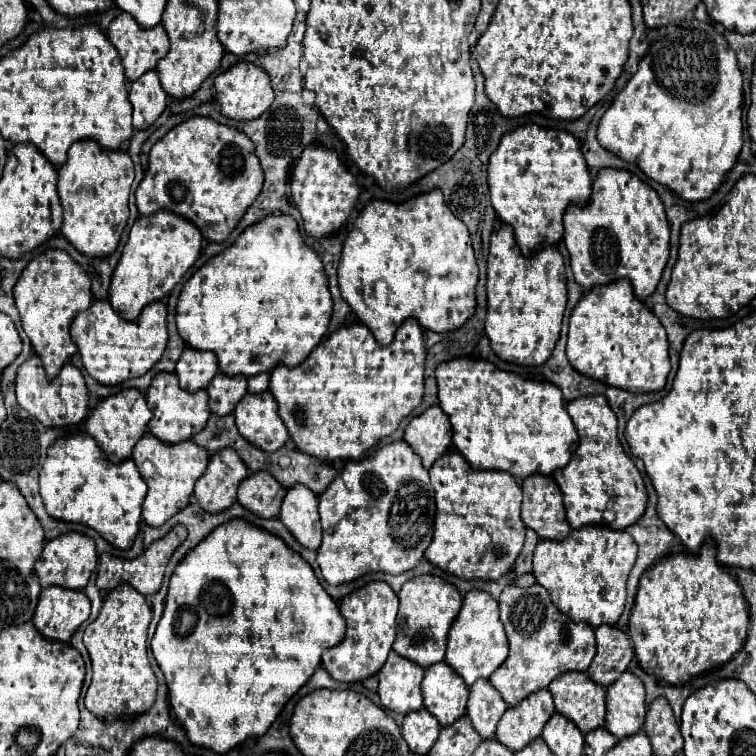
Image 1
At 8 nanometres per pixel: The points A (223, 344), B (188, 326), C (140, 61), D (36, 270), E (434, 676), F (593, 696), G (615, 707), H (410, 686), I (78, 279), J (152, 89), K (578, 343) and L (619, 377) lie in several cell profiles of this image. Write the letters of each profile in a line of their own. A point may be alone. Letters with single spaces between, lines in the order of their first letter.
A B
C
D I
E
F
G
H
J
K L

